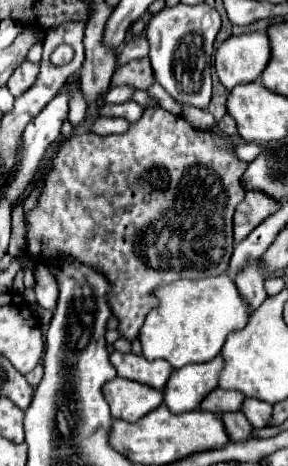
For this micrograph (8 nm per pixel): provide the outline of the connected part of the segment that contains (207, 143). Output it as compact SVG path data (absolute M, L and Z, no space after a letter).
M146 109L142 113L142 117L130 125L130 129L122 135L94 135L94 133L86 133L86 135L76 135L70 137L58 157L54 159L54 167L46 177L46 187L38 199L38 205L26 213L26 251L38 261L38 263L50 263L52 259L56 259L58 255L66 253L72 255L74 259L78 259L80 263L86 263L90 267L94 267L96 271L100 271L110 283L112 283L112 293L110 293L110 307L114 311L114 315L120 321L120 333L126 339L134 339L148 315L148 311L152 311L154 307L158 307L158 299L154 295L156 287L160 285L168 285L172 281L178 279L202 279L202 277L218 277L222 273L226 273L228 263L230 263L230 255L234 249L234 237L232 237L232 215L236 211L236 205L244 199L246 189L240 185L240 179L246 171L246 163L240 161L234 155L234 141L230 141L230 137L218 135L216 131L198 131L194 127L190 127L190 123L186 123L184 117L176 117L172 113L168 113L166 109Z

